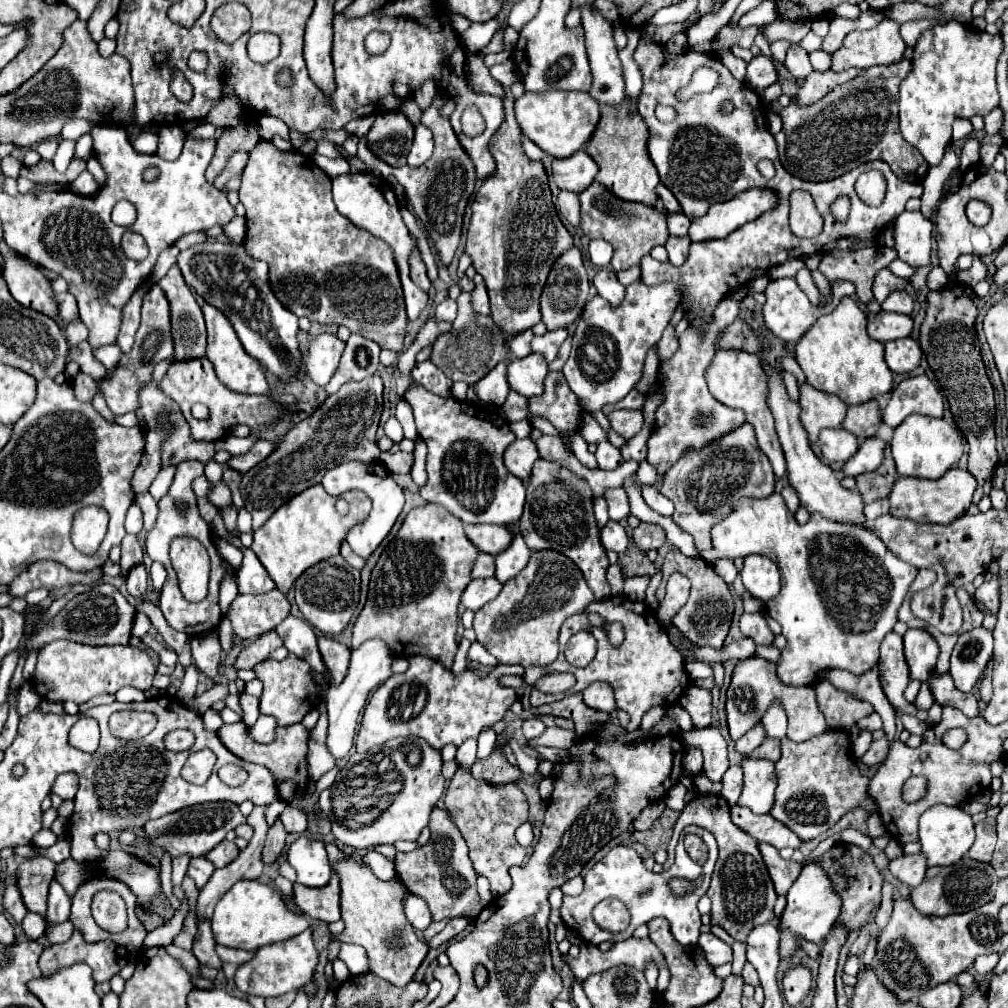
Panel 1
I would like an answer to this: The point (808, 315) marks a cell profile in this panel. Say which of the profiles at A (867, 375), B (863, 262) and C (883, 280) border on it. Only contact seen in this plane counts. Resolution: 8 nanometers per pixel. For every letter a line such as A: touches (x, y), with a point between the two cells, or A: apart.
A: touches (823, 315)
B: touches (844, 280)
C: apart

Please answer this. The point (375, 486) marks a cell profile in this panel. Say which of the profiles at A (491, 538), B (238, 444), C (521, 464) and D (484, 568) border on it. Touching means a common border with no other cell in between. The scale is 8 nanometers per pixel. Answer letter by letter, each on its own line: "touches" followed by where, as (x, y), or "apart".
A: apart
B: apart
C: apart
D: apart

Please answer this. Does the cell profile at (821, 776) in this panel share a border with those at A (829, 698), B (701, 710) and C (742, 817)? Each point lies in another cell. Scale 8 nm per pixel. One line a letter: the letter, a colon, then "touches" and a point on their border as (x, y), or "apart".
A: touches (838, 727)
B: apart
C: touches (786, 826)

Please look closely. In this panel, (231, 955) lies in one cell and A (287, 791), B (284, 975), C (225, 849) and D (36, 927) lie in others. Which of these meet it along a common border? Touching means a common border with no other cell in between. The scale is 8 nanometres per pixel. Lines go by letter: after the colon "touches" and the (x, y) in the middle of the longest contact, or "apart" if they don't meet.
A: apart
B: touches (242, 965)
C: apart
D: apart

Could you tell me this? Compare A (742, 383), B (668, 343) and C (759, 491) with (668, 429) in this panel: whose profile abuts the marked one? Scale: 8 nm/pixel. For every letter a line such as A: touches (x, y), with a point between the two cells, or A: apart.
A: touches (718, 399)
B: touches (672, 355)
C: touches (700, 447)

